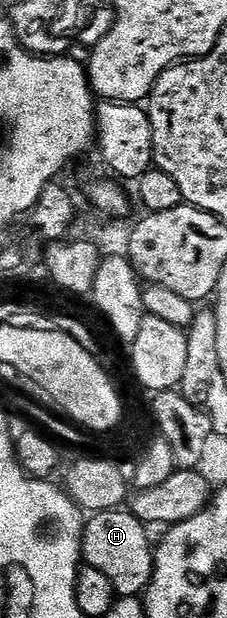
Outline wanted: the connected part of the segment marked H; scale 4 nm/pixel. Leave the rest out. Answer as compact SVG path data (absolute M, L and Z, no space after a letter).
M128 508L101 510L87 519L82 539L83 561L104 573L120 598L143 595L152 580L154 542L148 539L148 530L149 527L138 521Z

